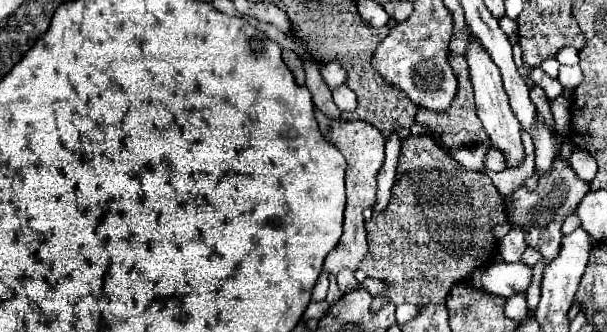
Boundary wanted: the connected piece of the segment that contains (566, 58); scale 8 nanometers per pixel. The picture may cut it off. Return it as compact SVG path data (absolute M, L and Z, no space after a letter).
M563 48L555 56L561 64L579 64L579 52L575 48Z

